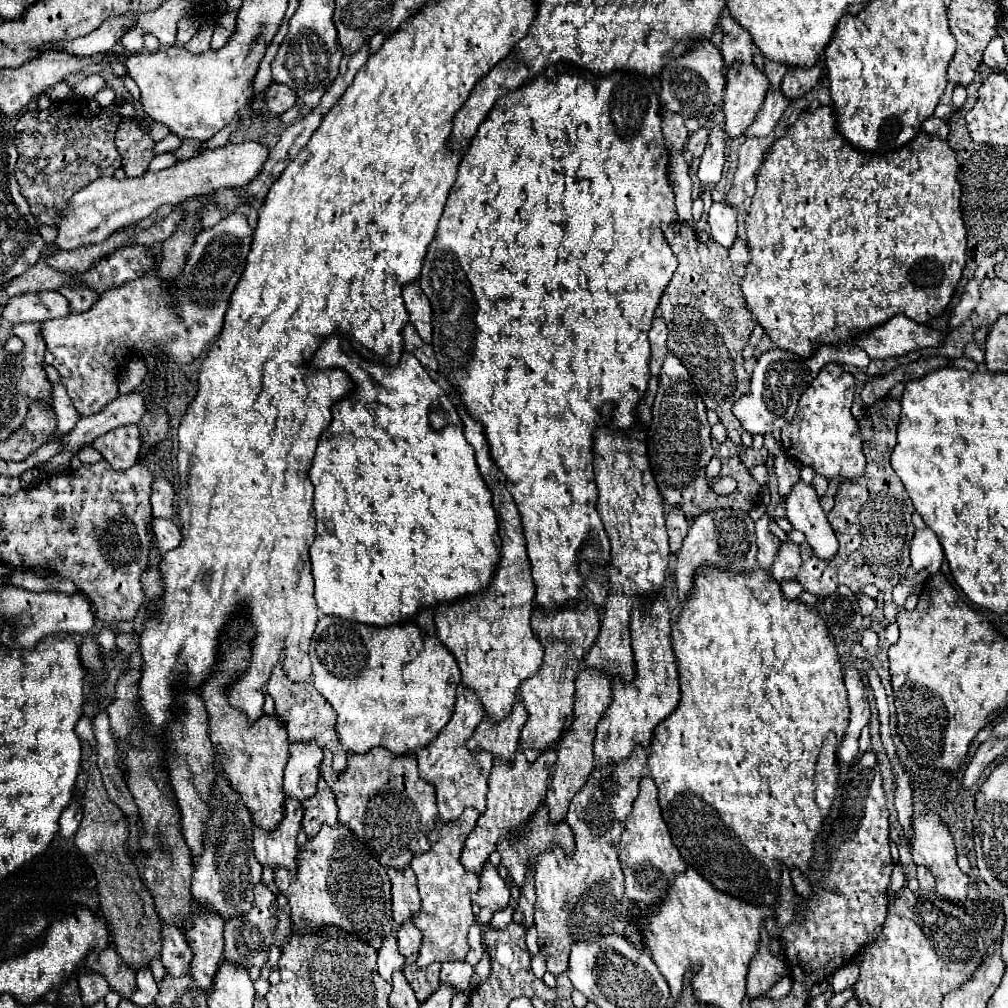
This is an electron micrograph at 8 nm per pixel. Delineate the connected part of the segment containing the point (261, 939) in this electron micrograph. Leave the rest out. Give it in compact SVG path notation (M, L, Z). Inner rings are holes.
M257 885L253 889L255 901L249 913L235 917L231 921L225 921L225 959L231 965L245 965L245 969L257 967L263 969L267 957L269 957L269 947L273 945L273 931L277 925L277 897L267 885Z

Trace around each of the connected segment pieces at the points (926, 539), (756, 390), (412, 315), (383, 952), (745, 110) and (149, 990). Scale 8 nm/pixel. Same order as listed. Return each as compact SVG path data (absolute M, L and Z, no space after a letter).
M931 529L915 531L911 539L911 567L933 577L943 563L943 547Z
M842 343L839 349L823 345L823 349L819 347L817 353L809 359L797 357L795 353L789 353L789 351L783 351L783 349L771 349L757 359L757 365L755 365L753 375L751 375L751 389L749 389L747 395L743 395L733 405L733 415L741 421L745 431L749 431L753 435L755 433L763 435L763 433L779 431L785 423L789 423L793 419L797 401L803 395L803 391L807 389L809 381L813 381L819 375L819 369L829 361L849 364L864 370L871 359L860 347L849 343Z
M409 283L409 285L403 287L403 301L405 301L405 309L407 309L409 319L415 325L419 337L425 343L431 343L431 317L433 317L433 309L431 309L425 293L419 289L417 283Z
M387 935L383 939L383 947L379 949L379 959L377 959L377 967L379 967L379 975L391 983L391 977L395 971L403 971L405 965L405 957L397 951L397 937L395 935Z
M733 65L727 71L727 89L725 89L725 129L729 137L737 139L751 125L753 117L765 103L769 91L767 75L755 65Z
M139 969L137 971L137 991L133 993L131 1001L137 1007L147 1007L147 1005L155 1003L155 997L159 995L157 991L159 991L159 987L151 975L151 969Z

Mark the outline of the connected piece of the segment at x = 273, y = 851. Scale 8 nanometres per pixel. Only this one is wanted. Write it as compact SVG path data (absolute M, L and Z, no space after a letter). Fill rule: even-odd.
M285 799L285 819L273 831L253 829L253 849L255 859L261 867L283 867L287 871L295 871L297 861L297 833L301 829L303 807L299 801Z

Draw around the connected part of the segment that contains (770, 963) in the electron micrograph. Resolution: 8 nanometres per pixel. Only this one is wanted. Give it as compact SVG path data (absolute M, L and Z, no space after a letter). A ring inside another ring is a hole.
M759 947L759 953L749 965L749 975L747 975L747 995L751 999L761 999L765 997L767 991L785 975L787 965L783 959L773 957L767 947Z

